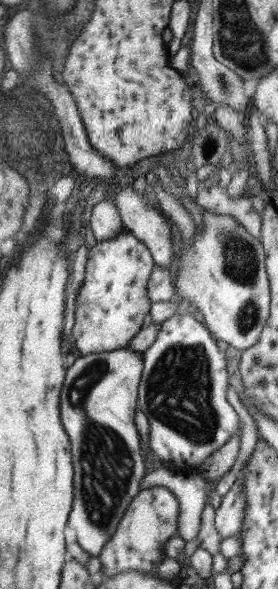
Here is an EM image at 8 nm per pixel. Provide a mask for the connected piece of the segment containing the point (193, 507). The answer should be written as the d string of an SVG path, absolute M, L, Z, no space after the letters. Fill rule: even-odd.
M157 467L143 474L138 495L142 495L149 488L167 488L173 493L179 511L177 534L185 543L195 539L199 532L201 512L206 502L207 482L199 474Z

